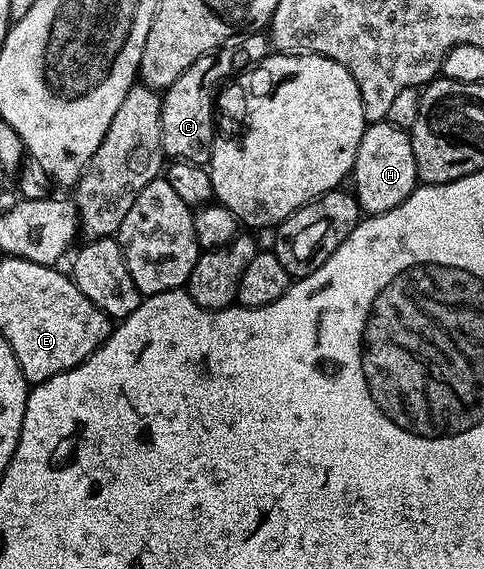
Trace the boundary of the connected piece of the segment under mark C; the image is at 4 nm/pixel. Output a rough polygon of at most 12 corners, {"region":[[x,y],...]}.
{"region":[[262,32],[195,60],[162,94],[168,158],[200,165],[225,79],[269,53]]}

